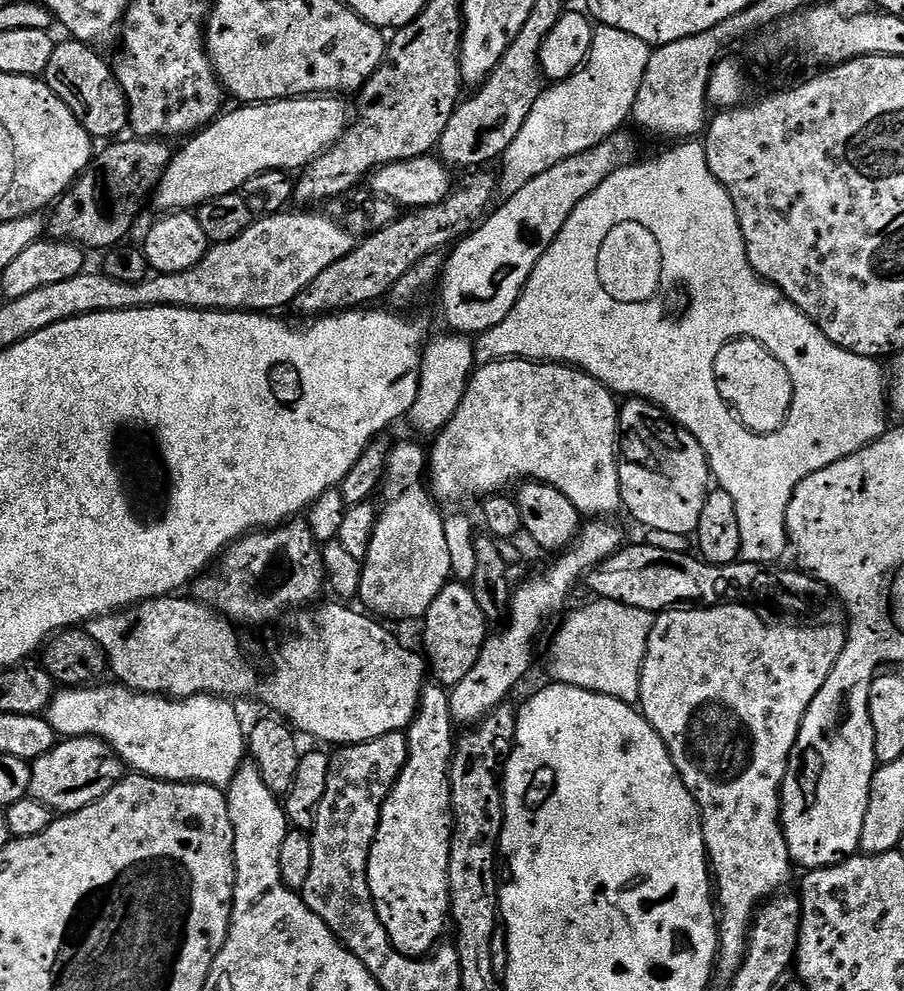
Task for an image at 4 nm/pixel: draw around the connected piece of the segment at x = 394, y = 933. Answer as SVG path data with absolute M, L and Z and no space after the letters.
M439 682L429 683L421 692L416 717L406 729L406 766L402 766L402 774L398 774L382 806L376 841L368 859L368 885L374 910L393 946L413 958L427 957L445 939L444 931L450 928L448 867L452 845L452 751L456 748L450 700L449 689Z

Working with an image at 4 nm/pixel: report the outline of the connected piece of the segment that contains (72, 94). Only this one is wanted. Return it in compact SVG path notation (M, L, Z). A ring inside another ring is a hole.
M64 38L57 43L50 54L50 62L43 74L43 81L62 103L78 118L89 136L100 142L119 137L123 128L129 127L128 103L122 86L116 81L111 63L99 56L95 47L83 44L81 40ZM112 136L112 137L111 137ZM100 139L100 140L99 140Z

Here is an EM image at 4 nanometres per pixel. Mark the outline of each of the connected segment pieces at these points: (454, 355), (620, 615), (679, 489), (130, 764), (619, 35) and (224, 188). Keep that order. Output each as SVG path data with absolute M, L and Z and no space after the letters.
M447 334L429 343L424 350L420 363L420 385L418 398L414 398L414 406L410 413L410 421L420 432L425 432L428 438L435 437L454 418L454 410L458 410L458 402L462 402L464 391L472 379L476 353L474 344L467 335Z
M599 598L591 602L593 604L577 612L569 611L563 617L565 620L548 648L551 679L558 684L578 686L591 692L601 692L604 696L613 696L633 706L639 705L640 672L644 668L653 613Z
M628 398L619 405L620 422L618 425L618 463L620 466L620 499L623 507L628 508L628 512L640 524L645 524L648 530L670 530L674 534L682 534L691 537L698 526L698 518L702 518L702 506L710 491L710 473L708 470L708 459L698 446L694 434L690 434L682 425L675 423L667 414L665 414L658 405L651 404L649 400L637 400Z
M85 686L83 688L64 688L57 691L49 704L46 719L56 732L57 737L71 738L74 736L94 736L97 740L105 740L120 759L133 773L141 776L153 776L155 780L175 780L177 782L191 782L193 784L213 784L215 788L227 789L228 783L234 778L234 774L240 769L246 760L246 728L240 725L240 716L236 713L233 701L218 696L202 695L188 696L185 700L169 698L163 694L137 694L131 688L115 686L116 688L100 688L104 686Z
M597 27L583 68L541 91L534 110L530 110L526 122L522 122L522 130L518 130L518 138L504 151L504 169L498 172L499 195L507 198L518 194L526 182L538 178L538 174L546 174L550 166L558 166L566 158L597 148L603 140L621 131L629 123L652 54L653 49L634 38L634 34Z
M336 94L322 96L297 96L294 100L273 100L270 104L250 104L236 106L233 112L225 111L207 128L201 128L187 141L184 149L173 155L166 174L162 174L160 184L154 190L154 204L165 213L177 210L195 210L207 200L218 198L222 194L240 192L254 174L262 174L266 170L303 170L321 156L325 150L335 146L348 130L347 99Z

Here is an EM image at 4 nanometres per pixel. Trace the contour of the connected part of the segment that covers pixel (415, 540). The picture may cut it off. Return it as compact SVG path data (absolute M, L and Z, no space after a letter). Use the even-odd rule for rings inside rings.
M393 443L388 453L388 471L382 481L384 505L379 505L368 553L362 562L358 597L373 617L385 621L419 621L452 576L444 516L436 509L437 501L424 477L429 459L425 445L423 448L420 444Z

